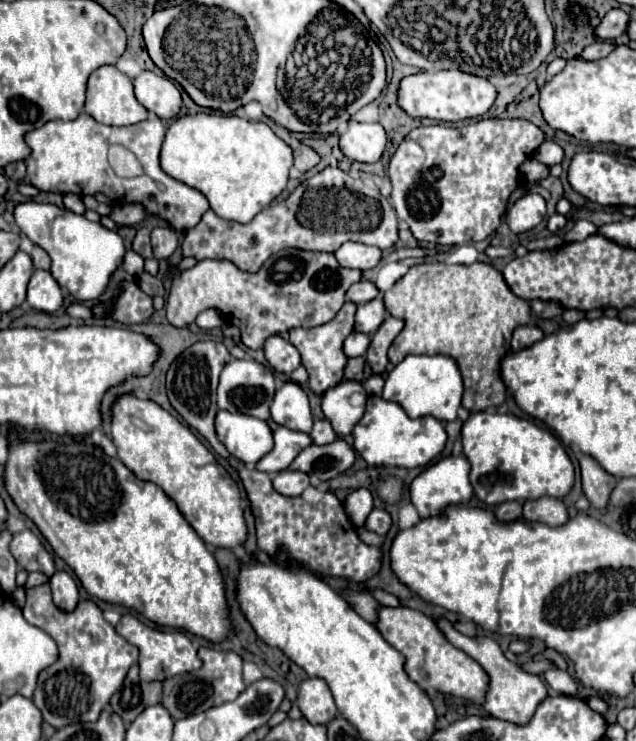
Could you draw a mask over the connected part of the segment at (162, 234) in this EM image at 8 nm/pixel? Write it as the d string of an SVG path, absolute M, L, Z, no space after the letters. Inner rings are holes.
M156 227L152 229L152 249L156 259L170 257L178 247L178 235L170 227Z

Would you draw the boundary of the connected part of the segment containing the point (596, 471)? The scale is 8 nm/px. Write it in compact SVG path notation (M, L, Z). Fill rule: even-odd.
M580 457L580 471L582 471L582 489L592 507L608 509L610 493L616 487L616 477L606 473L592 457Z

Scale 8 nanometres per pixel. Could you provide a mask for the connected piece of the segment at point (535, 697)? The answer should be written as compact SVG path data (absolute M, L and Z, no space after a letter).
M434 619L438 629L444 633L444 637L458 649L462 649L466 655L470 655L490 677L488 681L488 691L486 691L486 699L484 699L484 711L488 715L494 715L498 719L506 719L506 721L514 721L514 723L528 723L530 717L534 715L536 705L546 697L546 685L544 681L534 675L528 673L526 669L522 669L520 663L508 661L502 653L502 649L498 647L496 641L492 641L490 637L466 637L460 631L454 629L454 625L446 619Z

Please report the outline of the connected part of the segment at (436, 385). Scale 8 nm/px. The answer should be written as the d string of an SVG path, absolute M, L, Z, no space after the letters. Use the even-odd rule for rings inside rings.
M408 355L386 377L382 397L396 401L412 419L432 415L440 421L454 421L462 401L462 377L456 361L448 355Z

